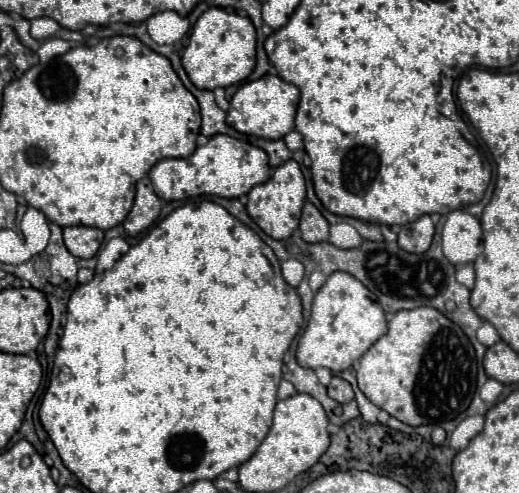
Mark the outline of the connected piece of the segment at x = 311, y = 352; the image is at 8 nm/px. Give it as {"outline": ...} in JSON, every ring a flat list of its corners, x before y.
{"outline":[[336,271,314,295,312,313,306,331,298,341,296,359,302,367,308,369,326,367,334,373,340,373,352,367,352,363,360,359,364,351,368,351,384,335,384,331,388,331,386,315,378,303,378,297,356,277,344,271]]}

